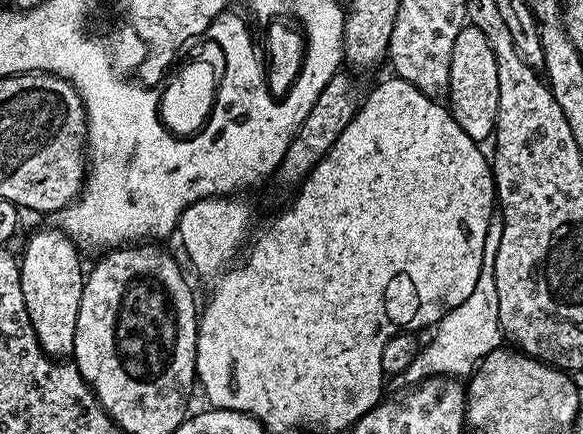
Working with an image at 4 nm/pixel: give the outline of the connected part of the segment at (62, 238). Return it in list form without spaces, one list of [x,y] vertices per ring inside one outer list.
[[[47,228],[44,232],[35,232],[27,240],[23,248],[23,256],[19,260],[19,277],[21,278],[21,294],[25,294],[25,310],[29,310],[29,322],[33,326],[35,336],[43,351],[52,358],[67,358],[75,350],[75,331],[77,330],[77,314],[81,306],[85,268],[79,265],[80,251],[71,239],[61,230],[55,232]]]

